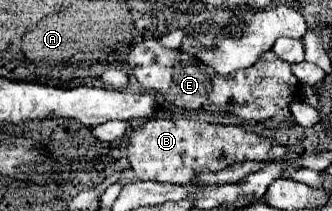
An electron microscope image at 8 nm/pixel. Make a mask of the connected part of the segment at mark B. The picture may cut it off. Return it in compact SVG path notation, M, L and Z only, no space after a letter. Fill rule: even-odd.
M150 119L130 131L128 161L140 181L158 181L158 183L176 183L188 185L200 171L220 171L232 163L254 159L254 161L272 161L282 159L288 153L286 147L274 143L272 139L250 133L234 125L214 125L206 121L188 121L188 119Z

